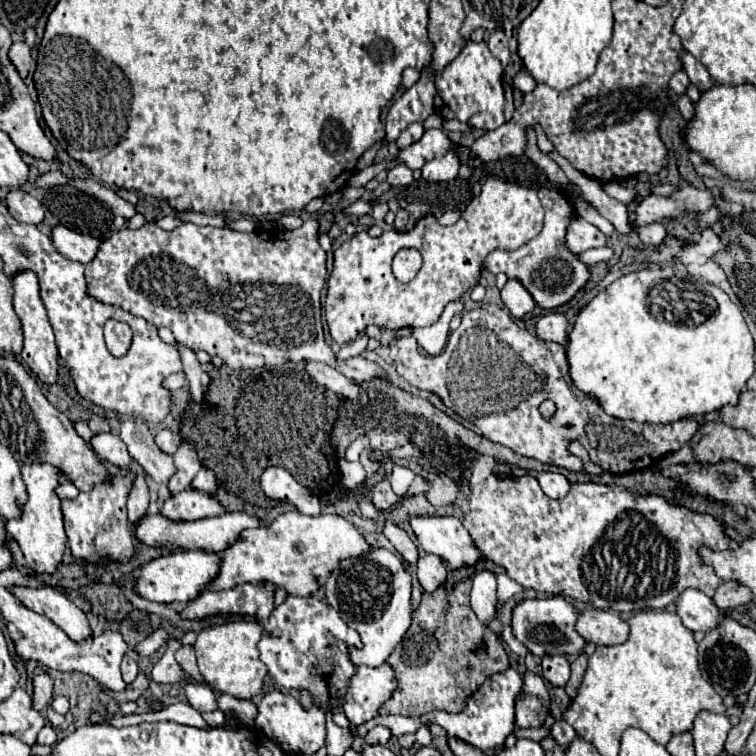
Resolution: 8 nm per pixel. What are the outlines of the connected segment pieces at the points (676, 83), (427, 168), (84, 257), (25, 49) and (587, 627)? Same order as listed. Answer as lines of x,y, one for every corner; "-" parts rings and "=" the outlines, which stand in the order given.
677,72
677,74
673,74
673,78
671,78
671,82
669,82
671,90
673,90
675,94
679,94
679,96
683,96
683,94
687,92
689,84
691,84
691,82
689,82
689,78
687,78
685,72
=
451,148
445,156
435,158
431,162
427,162
421,168
421,176
427,182
445,182
445,180
455,180
457,172
459,172
461,160
459,160
459,152
455,148
=
55,226
53,228
53,244
65,258
87,264
95,258
95,252
99,252
101,240
83,236
83,234
73,232
65,226
=
15,42
11,46
11,50
9,50
9,58
11,58
13,66
17,68
17,72
21,74
21,78
27,78
29,68
31,68
31,62
33,62
29,46
25,42
=
597,608
583,610
579,614
575,628
587,642
603,646
623,644
623,640
627,640
629,636
627,620
611,610
597,610

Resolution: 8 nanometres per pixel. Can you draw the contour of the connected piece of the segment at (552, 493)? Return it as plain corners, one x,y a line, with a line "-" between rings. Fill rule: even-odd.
541,472
541,474
537,476
537,480
539,480
541,490
543,490
549,498
553,498
553,500
563,498
563,496
569,492
569,480
567,480
565,476
561,476
561,474

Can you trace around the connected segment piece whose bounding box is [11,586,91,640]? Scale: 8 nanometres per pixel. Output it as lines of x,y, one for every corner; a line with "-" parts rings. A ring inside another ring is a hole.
13,586
11,594
33,612
45,614
49,620
53,620
63,632
67,632
71,640
85,640
91,636
85,614
59,590
51,586
43,586
43,588

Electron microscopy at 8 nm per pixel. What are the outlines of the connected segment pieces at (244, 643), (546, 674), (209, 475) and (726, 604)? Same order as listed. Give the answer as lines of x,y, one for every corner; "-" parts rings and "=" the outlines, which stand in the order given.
229,618
223,624
209,624
199,632
195,642
199,672
215,692
231,694
239,700
251,700
261,694
267,668
259,660
259,638
261,622
257,622
255,618
=
543,656
543,678
551,682
551,686
565,686
569,680
569,662
565,656
=
201,468
197,472
197,476
193,478
191,482
191,488
195,490
205,490
209,494
215,494
217,492
217,480
215,480
215,474
209,470
209,468
=
723,582
713,594
713,604
723,612
729,612
741,604
747,604
749,600
751,600
749,588
737,582

